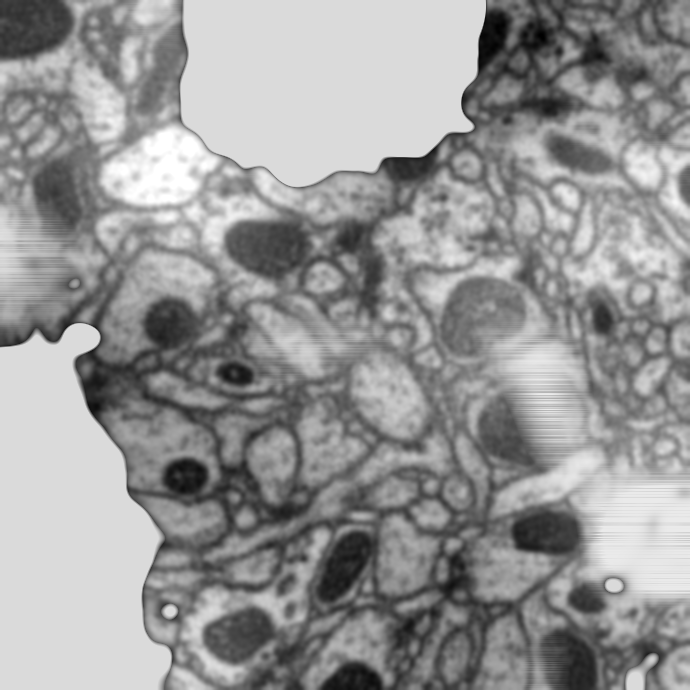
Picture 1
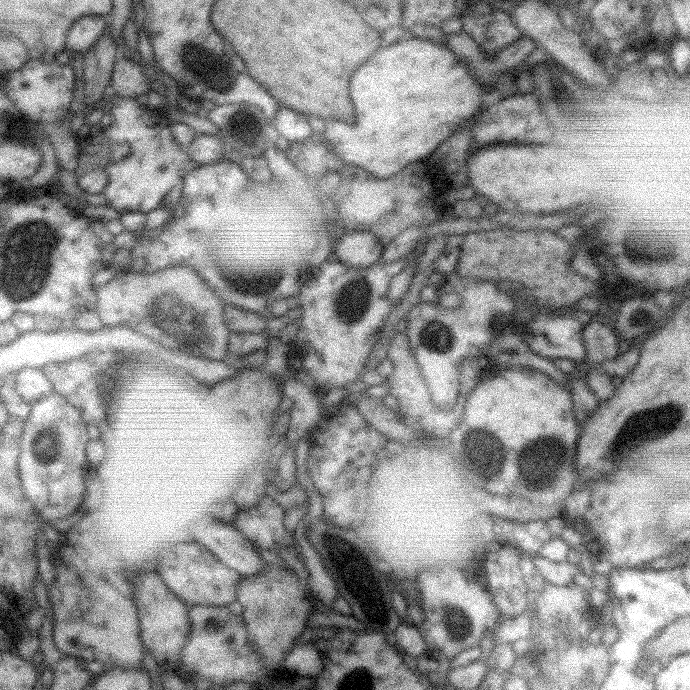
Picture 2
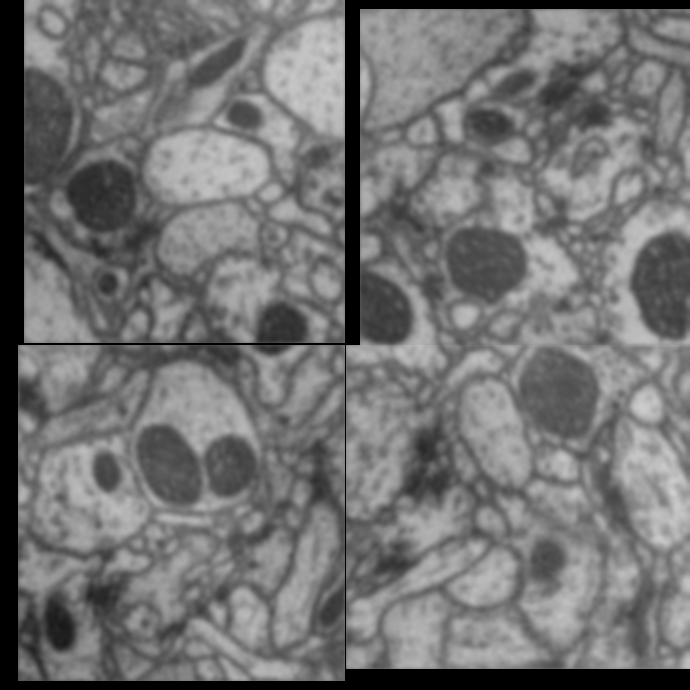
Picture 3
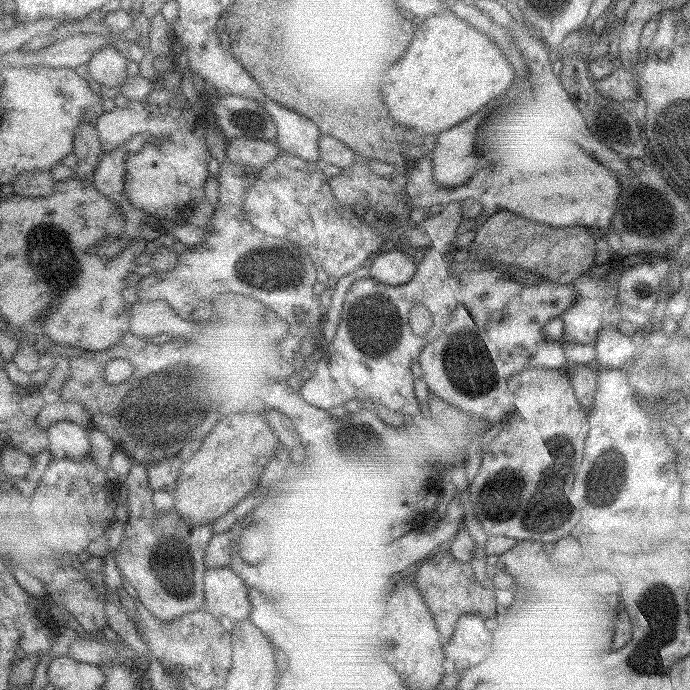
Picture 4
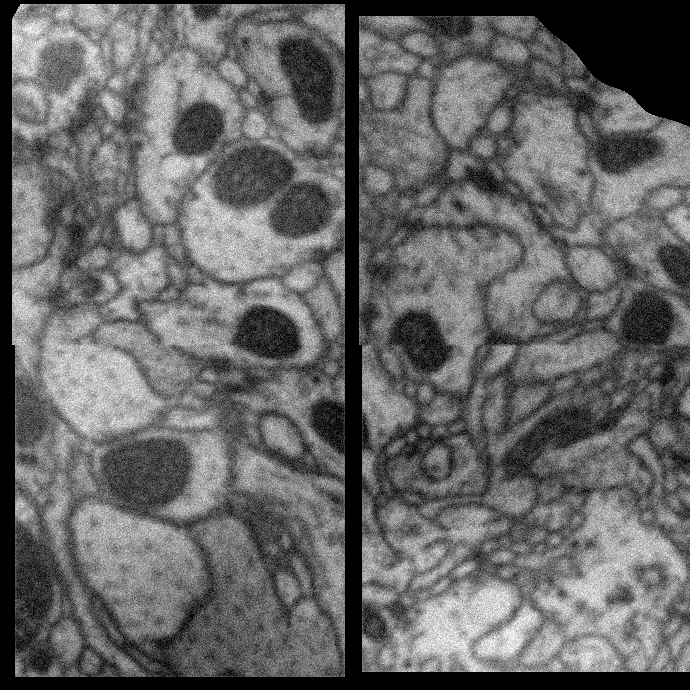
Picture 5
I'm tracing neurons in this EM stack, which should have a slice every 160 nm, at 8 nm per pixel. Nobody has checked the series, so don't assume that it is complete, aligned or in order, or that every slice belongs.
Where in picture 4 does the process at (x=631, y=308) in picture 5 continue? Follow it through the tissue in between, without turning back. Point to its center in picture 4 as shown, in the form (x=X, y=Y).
(x=163, y=562)

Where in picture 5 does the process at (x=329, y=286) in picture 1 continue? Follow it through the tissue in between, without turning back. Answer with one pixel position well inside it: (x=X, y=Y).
(x=280, y=433)

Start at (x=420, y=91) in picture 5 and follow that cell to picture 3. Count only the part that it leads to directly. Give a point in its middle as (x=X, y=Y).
(x=264, y=561)

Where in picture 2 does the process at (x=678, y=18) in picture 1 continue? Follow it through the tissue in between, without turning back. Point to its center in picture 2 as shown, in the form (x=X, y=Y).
(x=0, y=54)

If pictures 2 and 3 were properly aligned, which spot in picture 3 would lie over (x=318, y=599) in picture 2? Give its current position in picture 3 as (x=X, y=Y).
(x=369, y=596)

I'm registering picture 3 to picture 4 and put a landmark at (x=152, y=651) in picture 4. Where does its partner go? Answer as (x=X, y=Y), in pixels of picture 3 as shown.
(x=577, y=656)

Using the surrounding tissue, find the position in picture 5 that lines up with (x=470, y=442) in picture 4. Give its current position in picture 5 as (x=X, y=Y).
(x=318, y=284)

